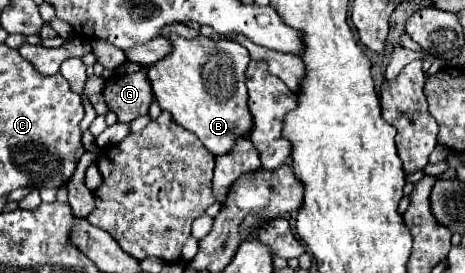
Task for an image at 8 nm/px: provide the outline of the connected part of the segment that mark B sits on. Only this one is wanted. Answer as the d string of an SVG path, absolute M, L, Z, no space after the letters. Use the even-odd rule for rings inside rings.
M171 36L169 40L173 42L173 54L149 66L149 80L161 110L169 110L173 122L193 132L213 156L219 158L229 154L233 146L241 138L247 138L253 128L253 116L247 106L247 86L245 86L245 68L251 60L247 48L243 48L239 42L233 40L211 40L205 36L193 40Z

